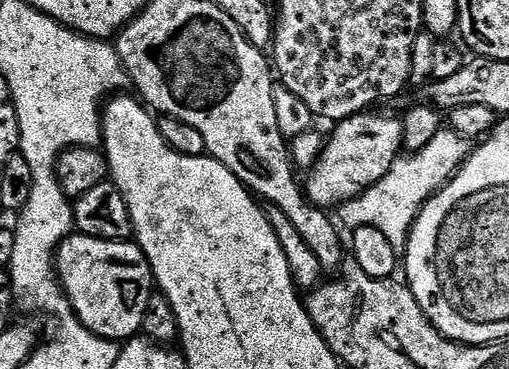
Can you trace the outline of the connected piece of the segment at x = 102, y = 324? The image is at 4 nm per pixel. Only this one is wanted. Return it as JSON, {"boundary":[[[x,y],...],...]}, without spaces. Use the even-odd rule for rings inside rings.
{"boundary":[[[79,234],[67,236],[56,250],[54,271],[74,315],[95,336],[127,342],[140,332],[146,306],[154,291],[154,281],[146,254],[142,254],[135,242]]]}

